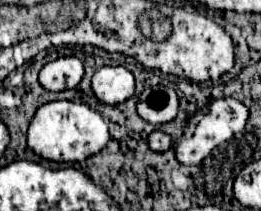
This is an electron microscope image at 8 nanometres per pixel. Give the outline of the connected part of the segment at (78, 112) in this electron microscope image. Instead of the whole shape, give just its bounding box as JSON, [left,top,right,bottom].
[28,101,108,161]

